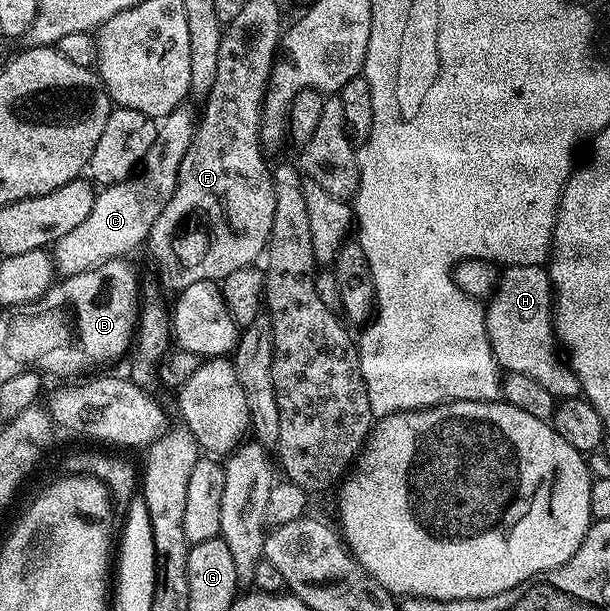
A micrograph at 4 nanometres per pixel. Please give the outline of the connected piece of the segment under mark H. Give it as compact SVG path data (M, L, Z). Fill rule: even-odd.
M511 265L503 268L499 278L499 289L490 298L485 310L490 346L499 366L506 373L529 375L547 391L552 391L555 399L577 398L581 394L582 388L576 375L570 370L569 364L561 356L558 358L554 354L554 345L556 349L554 284L550 281L549 268L542 265Z

